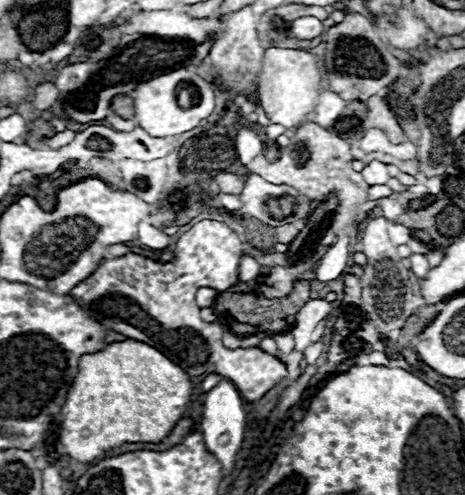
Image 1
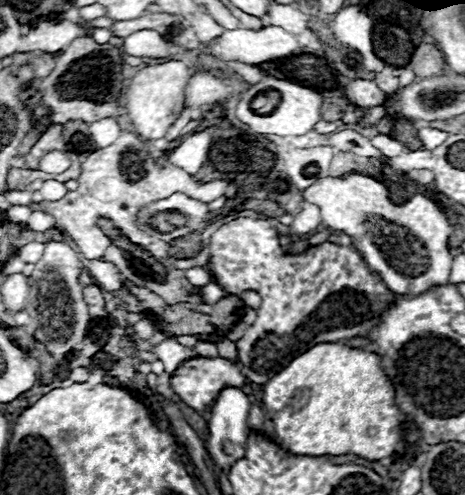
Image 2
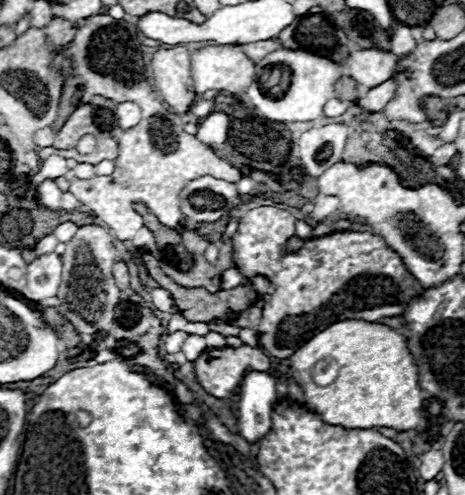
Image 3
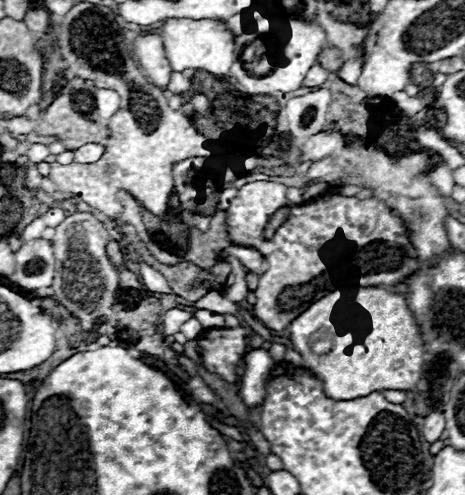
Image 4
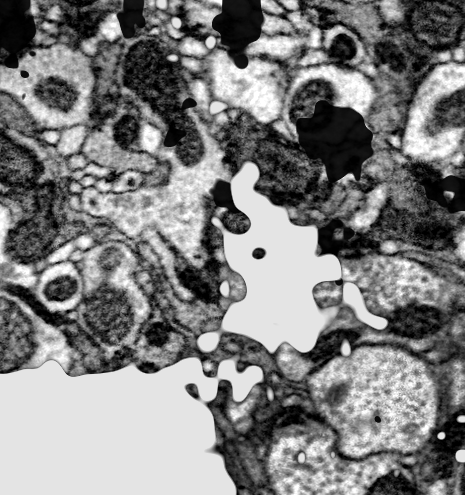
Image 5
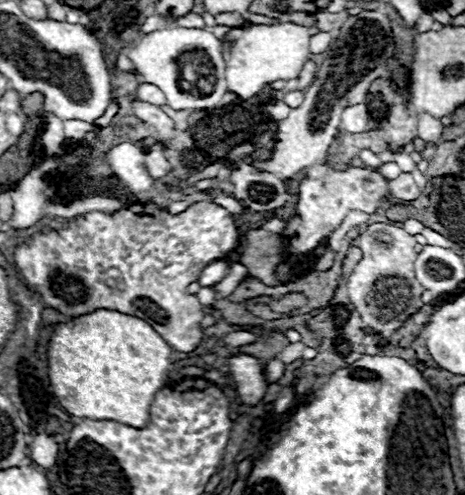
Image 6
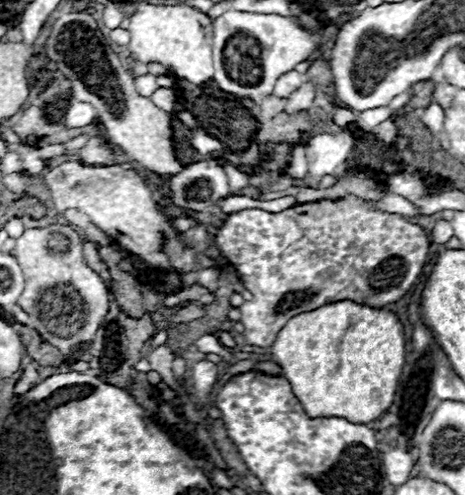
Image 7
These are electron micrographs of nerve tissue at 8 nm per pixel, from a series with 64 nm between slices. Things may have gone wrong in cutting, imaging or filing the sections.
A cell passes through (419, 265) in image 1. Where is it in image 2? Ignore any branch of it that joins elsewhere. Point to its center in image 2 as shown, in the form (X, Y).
(15, 294)

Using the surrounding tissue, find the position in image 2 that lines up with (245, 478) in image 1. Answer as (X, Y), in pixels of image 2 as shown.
(208, 485)

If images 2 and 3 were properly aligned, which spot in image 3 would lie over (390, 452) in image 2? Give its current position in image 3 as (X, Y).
(411, 431)

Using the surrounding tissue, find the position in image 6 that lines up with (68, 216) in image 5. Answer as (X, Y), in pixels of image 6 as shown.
(428, 203)

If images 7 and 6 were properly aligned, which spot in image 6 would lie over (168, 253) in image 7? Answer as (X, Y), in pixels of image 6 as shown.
(281, 249)

